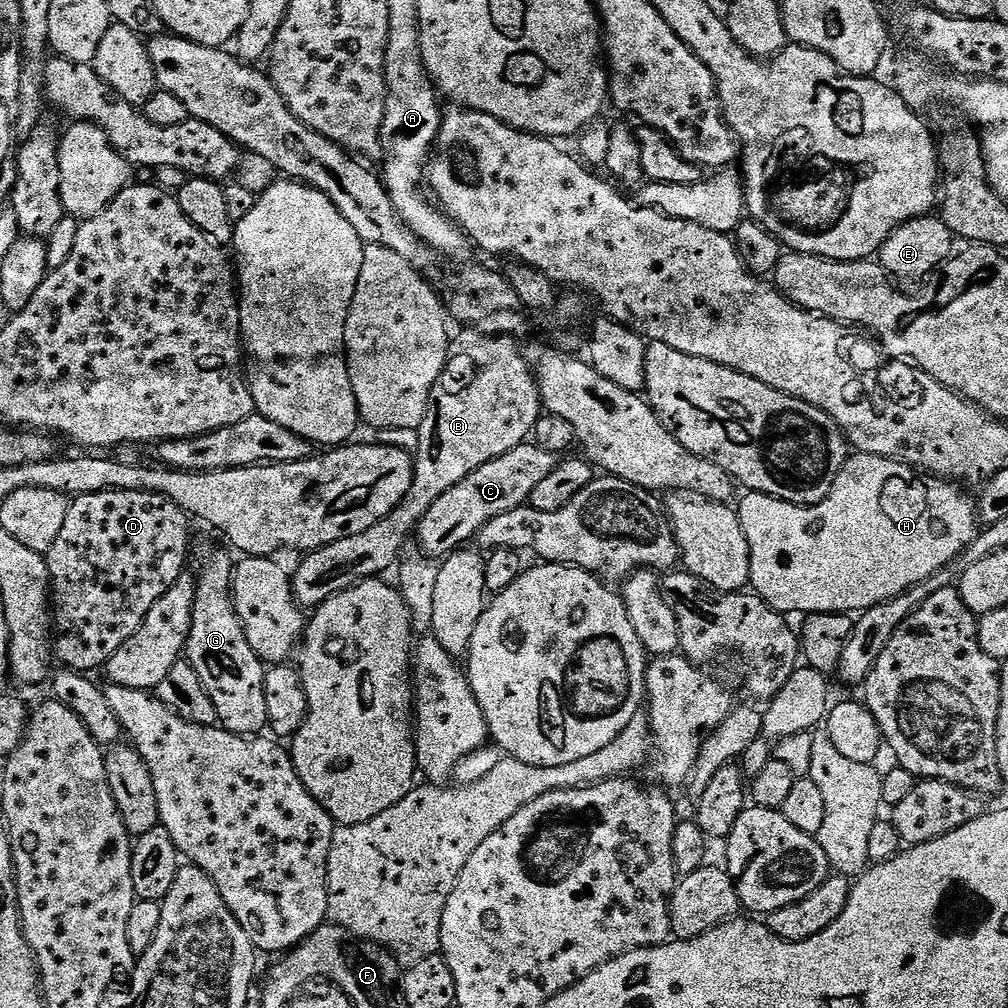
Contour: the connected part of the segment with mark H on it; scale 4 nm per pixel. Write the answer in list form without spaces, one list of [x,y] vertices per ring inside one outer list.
[[[856,452],[838,470],[830,494],[817,504],[791,504],[745,491],[736,513],[750,546],[751,591],[781,614],[859,614],[893,600],[954,562],[976,536],[978,504],[960,488],[959,483],[930,476],[900,460]]]

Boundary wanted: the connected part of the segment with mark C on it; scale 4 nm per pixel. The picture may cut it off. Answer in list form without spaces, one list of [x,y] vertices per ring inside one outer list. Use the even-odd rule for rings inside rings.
[[[525,442],[514,450],[502,454],[496,460],[478,466],[462,482],[458,482],[426,514],[418,525],[420,548],[425,557],[444,558],[457,551],[467,540],[471,541],[490,518],[506,514],[515,508],[523,508],[531,501],[534,486],[539,486],[558,463],[557,453],[541,448],[535,442]]]

